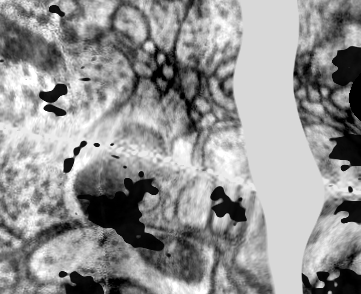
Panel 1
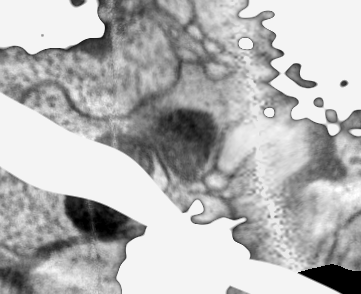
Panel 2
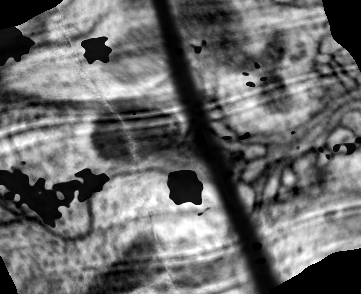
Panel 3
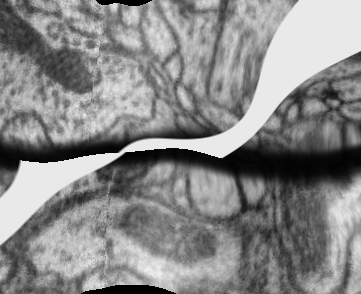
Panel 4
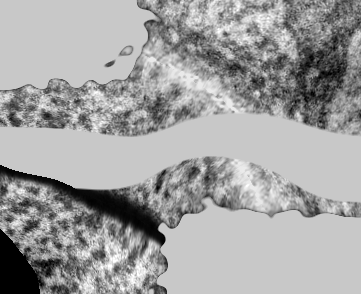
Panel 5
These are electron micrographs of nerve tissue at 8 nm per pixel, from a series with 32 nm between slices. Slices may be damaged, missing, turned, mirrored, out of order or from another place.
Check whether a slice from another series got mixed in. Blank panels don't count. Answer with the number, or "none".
5

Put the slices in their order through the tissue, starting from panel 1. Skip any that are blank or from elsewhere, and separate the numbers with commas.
1, 2, 3, 4

